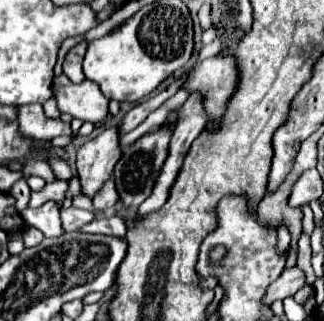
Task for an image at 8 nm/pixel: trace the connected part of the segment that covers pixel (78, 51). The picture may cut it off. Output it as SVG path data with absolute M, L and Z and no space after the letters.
M78 43L74 45L68 53L66 53L66 61L64 61L64 75L72 81L72 83L80 83L84 81L84 73L82 73L82 59L86 53L88 43Z

